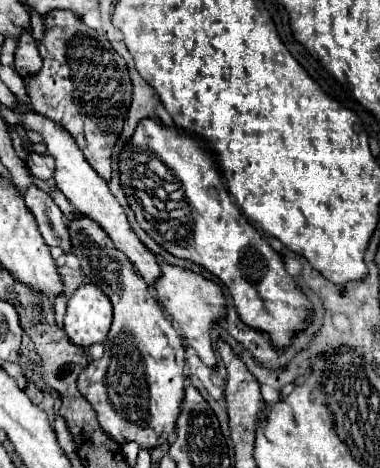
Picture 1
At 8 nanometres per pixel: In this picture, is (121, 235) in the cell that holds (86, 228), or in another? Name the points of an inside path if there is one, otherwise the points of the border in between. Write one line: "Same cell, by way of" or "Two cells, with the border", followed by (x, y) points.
Two cells, with the border (78, 215), (89, 217), (103, 229), (103, 232), (108, 234), (114, 245), (128, 257), (131, 264), (135, 265), (147, 286), (152, 290)

